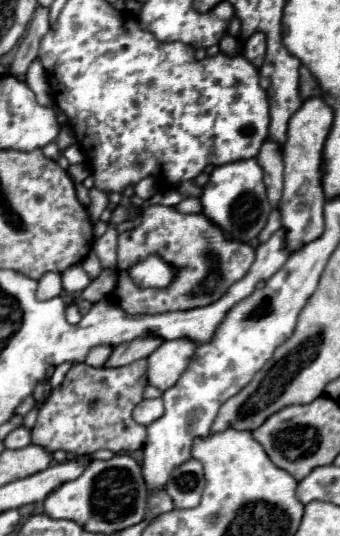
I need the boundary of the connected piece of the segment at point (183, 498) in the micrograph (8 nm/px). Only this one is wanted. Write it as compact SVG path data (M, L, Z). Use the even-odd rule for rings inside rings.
M188 460L178 466L168 480L166 492L172 496L176 508L194 508L204 490L204 472L198 460Z

